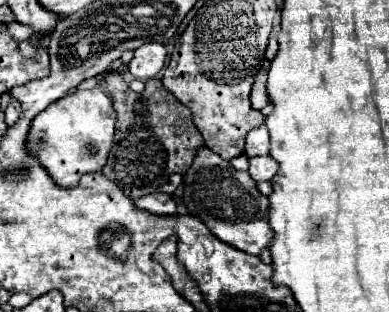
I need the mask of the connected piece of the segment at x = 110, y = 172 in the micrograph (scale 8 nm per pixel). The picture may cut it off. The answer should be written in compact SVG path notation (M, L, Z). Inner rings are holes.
M106 72L104 82L114 98L118 122L114 146L102 174L116 182L132 200L156 192L172 174L186 174L196 154L204 148L202 134L196 130L190 110L156 78L146 80L142 94L132 92L120 72Z

